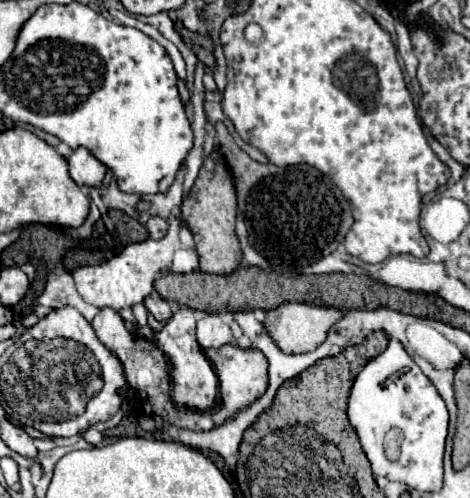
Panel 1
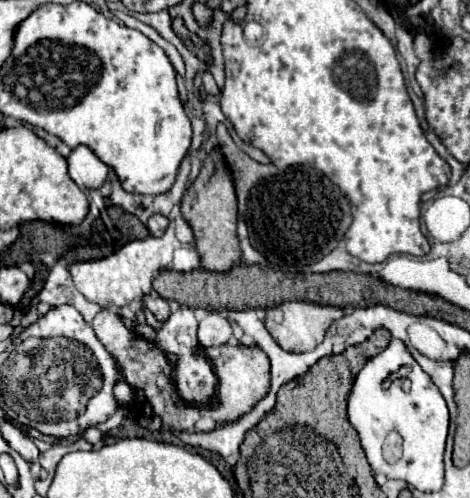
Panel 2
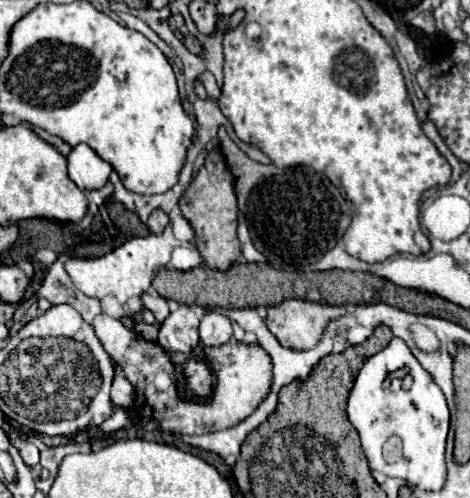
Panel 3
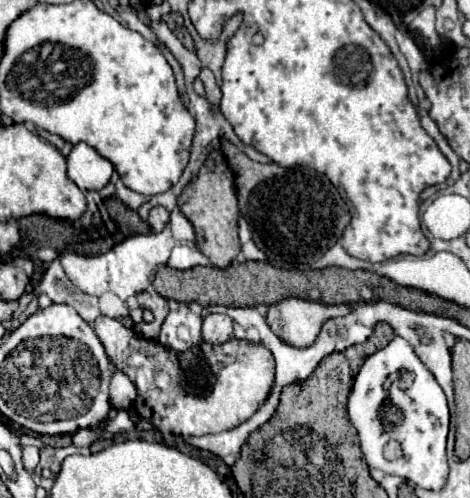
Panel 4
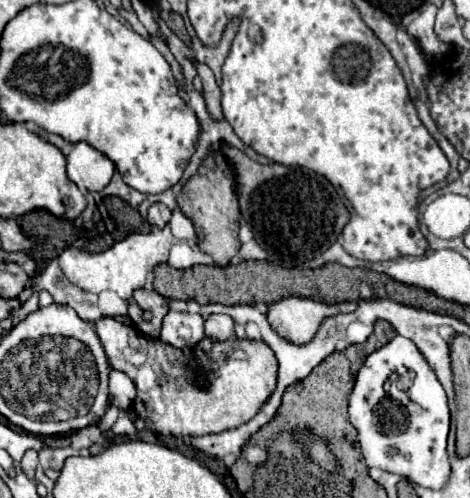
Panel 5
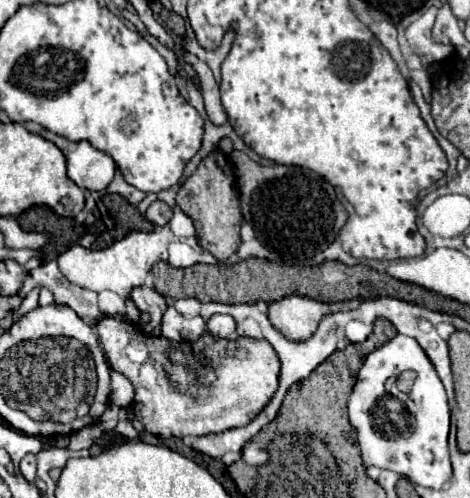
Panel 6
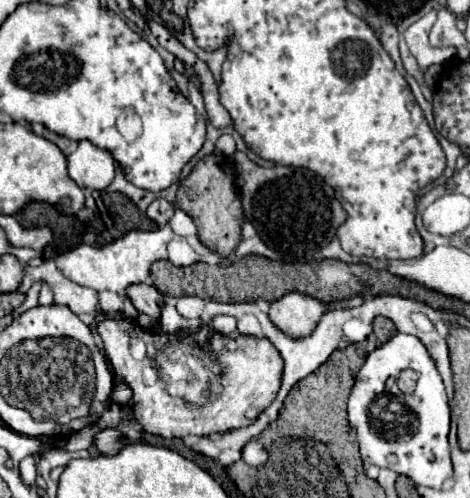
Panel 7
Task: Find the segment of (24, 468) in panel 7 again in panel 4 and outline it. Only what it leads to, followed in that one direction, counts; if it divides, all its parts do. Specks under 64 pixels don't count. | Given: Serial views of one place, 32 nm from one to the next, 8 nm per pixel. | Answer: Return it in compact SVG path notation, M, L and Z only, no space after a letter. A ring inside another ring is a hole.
M24 446L22 448L22 462L24 462L24 468L28 472L34 472L34 468L38 464L38 448L36 446Z

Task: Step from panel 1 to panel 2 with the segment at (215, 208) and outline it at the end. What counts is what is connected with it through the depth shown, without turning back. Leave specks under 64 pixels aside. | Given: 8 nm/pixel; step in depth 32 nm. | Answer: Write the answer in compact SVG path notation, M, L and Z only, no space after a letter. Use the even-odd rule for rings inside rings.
M204 162L200 168L198 178L194 184L186 190L182 198L182 218L190 224L196 240L196 250L200 254L202 268L208 272L228 272L232 270L240 258L240 244L236 236L236 192L232 184L232 176L222 170L212 170L212 162Z

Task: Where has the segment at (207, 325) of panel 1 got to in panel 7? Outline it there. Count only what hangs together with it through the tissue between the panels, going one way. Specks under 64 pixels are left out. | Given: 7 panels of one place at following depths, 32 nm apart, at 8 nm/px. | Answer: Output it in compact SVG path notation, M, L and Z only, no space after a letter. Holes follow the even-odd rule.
M218 316L218 318L212 318L208 326L212 332L218 332L222 336L232 336L236 330L236 320L230 316Z

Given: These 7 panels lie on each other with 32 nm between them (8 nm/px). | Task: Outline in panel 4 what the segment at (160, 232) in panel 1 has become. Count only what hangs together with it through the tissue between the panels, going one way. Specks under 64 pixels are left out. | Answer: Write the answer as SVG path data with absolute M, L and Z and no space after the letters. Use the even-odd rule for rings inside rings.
M156 206L150 210L150 218L148 218L148 224L154 232L160 232L166 224L168 224L168 210L162 208L162 206Z

